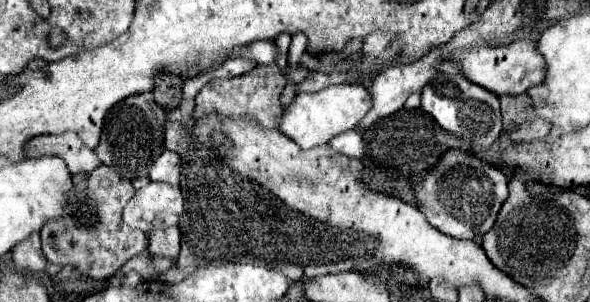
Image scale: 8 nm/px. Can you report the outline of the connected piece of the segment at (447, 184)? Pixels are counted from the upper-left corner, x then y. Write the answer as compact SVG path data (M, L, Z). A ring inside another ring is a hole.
M449 150L443 154L443 160L415 186L415 196L419 202L419 210L427 216L429 224L441 230L447 236L455 236L461 240L473 240L477 234L485 234L507 198L507 176L471 156L469 152Z

